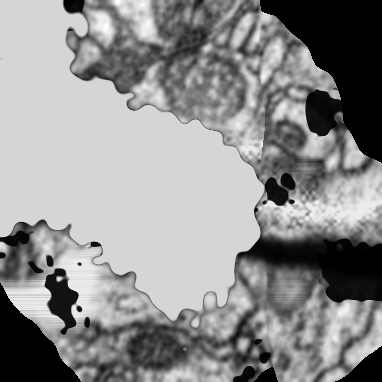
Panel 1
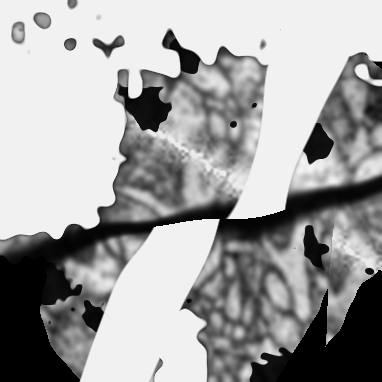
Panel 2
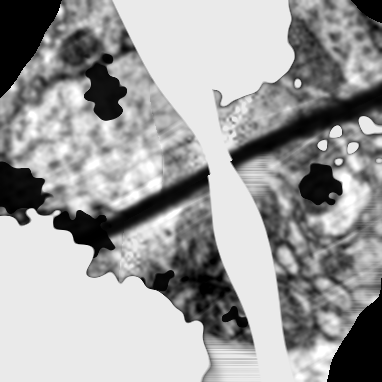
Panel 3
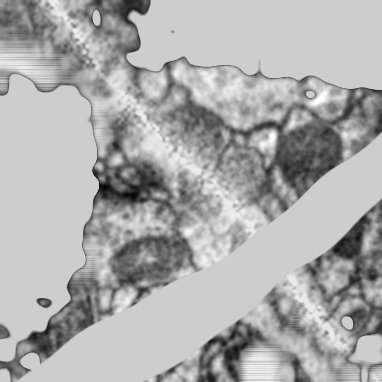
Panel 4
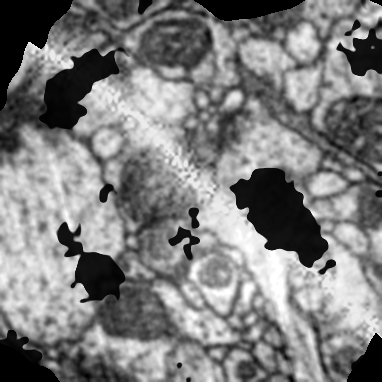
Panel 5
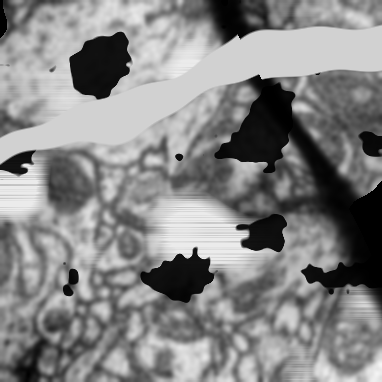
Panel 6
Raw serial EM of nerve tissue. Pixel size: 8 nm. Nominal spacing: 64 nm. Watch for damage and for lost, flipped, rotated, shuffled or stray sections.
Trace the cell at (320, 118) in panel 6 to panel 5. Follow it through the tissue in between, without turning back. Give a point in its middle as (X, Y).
(180, 43)

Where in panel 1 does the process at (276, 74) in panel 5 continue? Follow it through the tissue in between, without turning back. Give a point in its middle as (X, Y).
(90, 53)

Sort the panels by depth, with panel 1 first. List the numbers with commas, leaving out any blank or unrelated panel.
1, 3, 2, 4, 5, 6

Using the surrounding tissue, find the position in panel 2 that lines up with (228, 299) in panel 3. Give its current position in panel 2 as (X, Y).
(363, 208)

